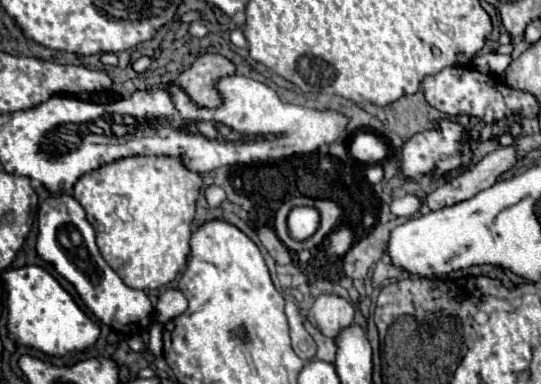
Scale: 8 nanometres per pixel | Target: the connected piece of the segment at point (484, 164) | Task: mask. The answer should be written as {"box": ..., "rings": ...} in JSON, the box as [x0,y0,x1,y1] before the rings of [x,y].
{"box":[426,147,516,211],"rings":[[[500,147],[486,157],[482,157],[470,169],[458,173],[450,181],[442,183],[436,191],[426,197],[426,205],[436,211],[446,205],[456,205],[474,197],[476,193],[492,187],[496,177],[508,171],[516,163],[516,149],[514,147]]]}

